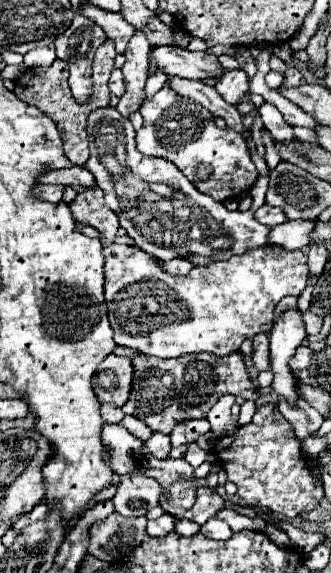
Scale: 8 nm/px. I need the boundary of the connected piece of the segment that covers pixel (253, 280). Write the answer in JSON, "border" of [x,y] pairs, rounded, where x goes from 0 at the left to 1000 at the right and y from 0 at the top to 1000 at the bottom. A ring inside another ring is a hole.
{"border":[[[332,428],[314,435],[314,522],[326,532],[326,557],[344,574],[350,602],[405,613],[471,620],[489,627],[544,623],[556,616],[647,616],[659,623],[725,609],[737,588],[810,581],[828,567],[822,546],[846,522],[900,515],[900,539],[931,543],[943,527],[943,494],[931,494],[931,449],[912,438],[864,438],[840,428],[755,435],[707,445],[689,455],[653,455],[628,466],[586,466],[556,483],[520,483],[489,473],[465,449],[393,428]]]}

